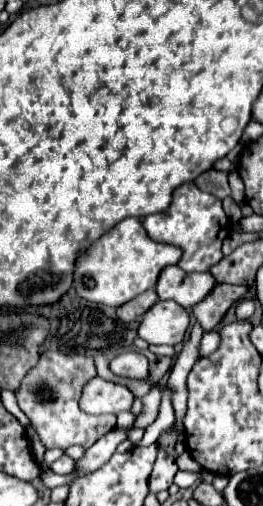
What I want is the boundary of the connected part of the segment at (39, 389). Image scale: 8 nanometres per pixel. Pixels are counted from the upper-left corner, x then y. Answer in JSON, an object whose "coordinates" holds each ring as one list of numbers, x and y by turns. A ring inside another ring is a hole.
{"coordinates":[[45,350,41,354,41,360,35,368,29,370,29,374,23,378,19,388,19,408,25,412,25,416,31,420,31,424,37,428,43,444,47,448,61,448,67,450,69,446,83,446,89,448,105,436,107,430,115,428,115,414,101,414,91,416,79,408,79,396,83,394,83,384,87,380,95,378,95,364,89,356,79,354,63,354]]}

